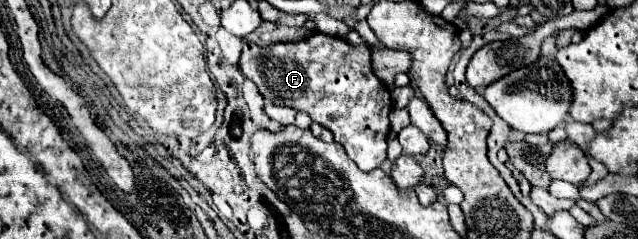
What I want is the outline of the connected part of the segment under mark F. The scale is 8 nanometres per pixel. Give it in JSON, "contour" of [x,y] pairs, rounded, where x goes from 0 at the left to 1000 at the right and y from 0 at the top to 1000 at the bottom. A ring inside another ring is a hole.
{"contour":[[[502,130],[461,180],[429,180],[420,197],[404,197],[382,163],[373,272],[376,297],[401,347],[414,414],[480,464],[495,515],[517,540],[524,582],[567,715],[592,707],[605,665],[614,414],[611,381],[580,280],[580,205],[574,188],[549,188],[536,155]]]}

